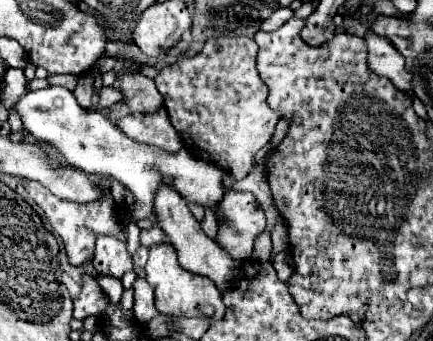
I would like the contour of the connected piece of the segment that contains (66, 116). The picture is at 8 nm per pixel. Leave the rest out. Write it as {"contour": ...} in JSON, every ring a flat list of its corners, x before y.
{"contour":[[48,86,44,90,28,92,16,104,16,110,20,112,28,132,38,142,44,142,54,150,58,150,66,162,74,164,76,168,88,174,112,176,124,186,128,186,136,198,132,206,134,220,148,218,154,202,154,194,158,192,160,184,170,184,186,202,194,202,212,210,226,194,224,180,222,180,226,172,220,166,198,160,190,156,186,150,172,154,156,146,134,142,104,114,96,110,80,108,74,94,62,86]]}

